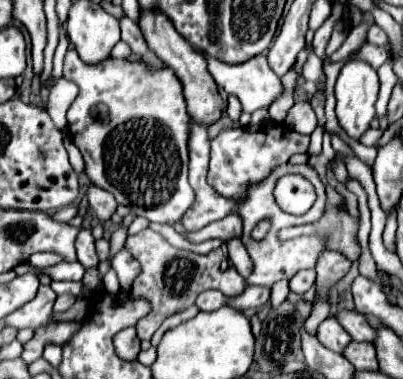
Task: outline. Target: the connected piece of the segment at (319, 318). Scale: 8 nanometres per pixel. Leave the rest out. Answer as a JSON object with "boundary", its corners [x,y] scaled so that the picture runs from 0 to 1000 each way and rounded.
{"boundary":[[[792,786],[792,797],[777,807],[772,834],[757,844],[757,876],[782,887],[787,881],[787,860],[816,834],[816,802],[806,786]]]}

